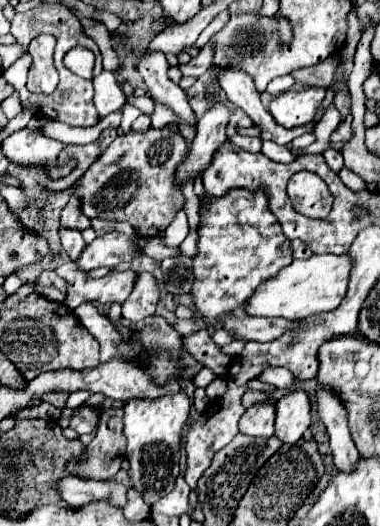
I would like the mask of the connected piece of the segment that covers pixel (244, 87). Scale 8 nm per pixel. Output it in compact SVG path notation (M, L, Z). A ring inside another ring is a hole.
M222 69L218 79L220 79L220 87L226 91L228 101L236 103L254 121L254 125L258 125L262 129L262 137L260 139L272 139L278 145L288 145L294 137L298 137L298 135L302 135L306 131L312 131L314 123L322 117L324 109L328 107L328 103L334 97L332 85L330 85L328 93L326 93L326 99L324 99L316 119L310 125L296 127L296 129L284 129L282 125L276 125L274 117L264 109L264 105L260 101L260 93L256 91L252 77L248 77L248 73L244 73L244 69Z

